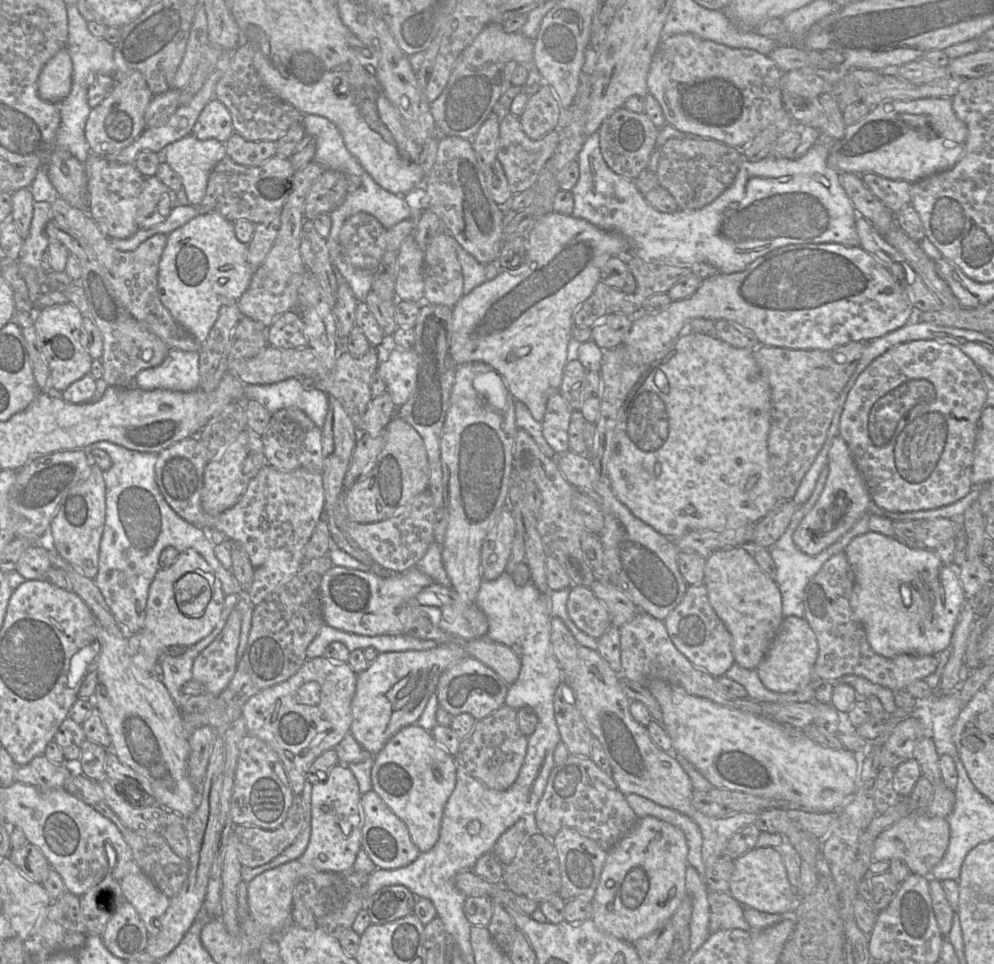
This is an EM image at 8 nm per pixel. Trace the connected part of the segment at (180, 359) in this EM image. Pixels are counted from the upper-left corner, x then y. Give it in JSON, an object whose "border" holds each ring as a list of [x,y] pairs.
{"border":[[[170,349],[160,365],[136,375],[134,386],[144,390],[190,392],[199,388],[199,382],[198,352]]]}

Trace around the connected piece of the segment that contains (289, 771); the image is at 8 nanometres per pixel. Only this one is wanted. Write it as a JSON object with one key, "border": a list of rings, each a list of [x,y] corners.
{"border":[[[325,656],[307,659],[287,681],[266,688],[250,697],[242,708],[247,732],[263,740],[279,756],[294,794],[300,795],[306,773],[324,751],[334,749],[350,732],[351,703],[356,692],[357,673],[346,662],[334,662]]]}

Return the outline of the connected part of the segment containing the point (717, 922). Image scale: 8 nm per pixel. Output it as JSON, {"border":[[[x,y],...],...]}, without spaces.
{"border":[[[709,889],[708,900],[710,904],[710,935],[719,930],[752,930],[743,915],[745,906],[735,900],[730,893],[717,892]]]}

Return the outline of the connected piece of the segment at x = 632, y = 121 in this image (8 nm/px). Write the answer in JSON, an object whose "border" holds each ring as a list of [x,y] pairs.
{"border":[[[623,106],[602,123],[598,133],[601,154],[610,169],[628,180],[635,180],[647,169],[659,129],[644,113],[634,113]]]}

